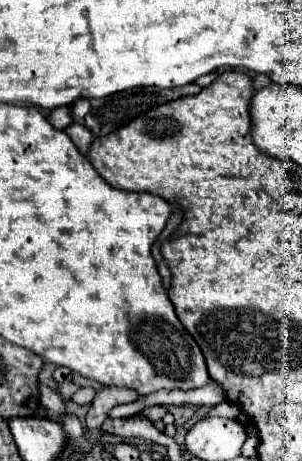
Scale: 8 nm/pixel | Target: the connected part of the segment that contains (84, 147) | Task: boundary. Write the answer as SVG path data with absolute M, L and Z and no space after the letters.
M72 123L70 127L66 127L64 129L68 135L70 135L70 139L74 141L74 143L78 143L78 149L84 153L84 155L88 155L88 151L90 151L90 145L92 145L92 133L84 127L84 125L80 125L80 123Z

